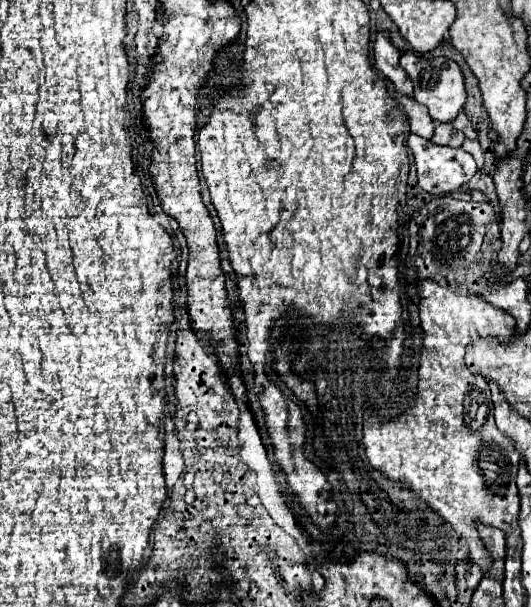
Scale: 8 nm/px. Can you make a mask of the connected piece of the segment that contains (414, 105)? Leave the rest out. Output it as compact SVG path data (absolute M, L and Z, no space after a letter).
M403 96L401 100L401 106L405 108L405 114L407 114L407 120L409 120L409 128L413 134L429 140L433 136L433 130L435 130L435 124L427 112L427 108L423 104L419 104L417 100L413 98L407 98Z

